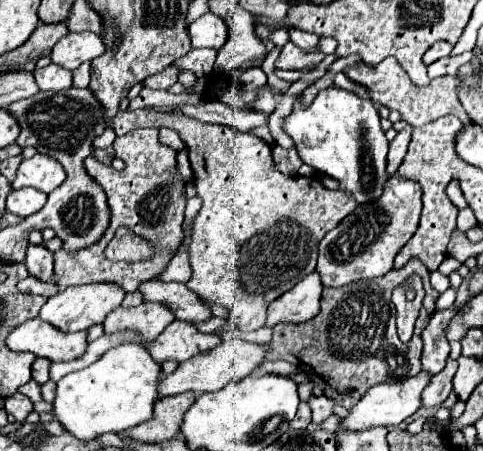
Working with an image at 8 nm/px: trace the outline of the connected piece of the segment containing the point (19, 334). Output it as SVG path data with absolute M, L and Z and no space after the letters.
M32 318L16 326L6 336L6 346L12 348L14 352L32 352L34 356L58 362L82 356L88 344L86 344L86 332L76 332L76 334L56 332L52 324L40 318Z

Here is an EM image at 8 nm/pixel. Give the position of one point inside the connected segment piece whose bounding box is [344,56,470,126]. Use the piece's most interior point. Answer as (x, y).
(387, 83)

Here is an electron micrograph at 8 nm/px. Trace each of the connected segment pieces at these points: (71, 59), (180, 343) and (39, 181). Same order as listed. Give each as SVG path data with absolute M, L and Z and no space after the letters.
M80 32L80 34L66 34L56 42L52 48L52 62L66 68L76 70L82 62L92 62L104 52L104 46L100 44L100 36L92 32Z
M174 320L154 342L150 354L156 362L184 362L196 354L208 352L220 344L218 334L202 334L190 322Z
M36 154L30 160L22 160L22 164L18 166L12 190L32 186L44 194L50 194L62 182L64 182L64 168L50 156Z

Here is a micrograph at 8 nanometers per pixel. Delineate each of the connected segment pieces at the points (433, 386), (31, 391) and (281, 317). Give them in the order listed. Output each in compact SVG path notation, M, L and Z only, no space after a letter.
M448 358L446 368L440 374L436 374L430 380L430 384L424 388L424 392L422 392L422 408L440 406L448 398L448 394L452 392L452 378L456 374L456 368L458 368L456 360Z
M32 379L30 380L30 382L20 387L18 391L23 395L29 397L33 403L36 403L42 401L40 390L41 390L41 385L39 385Z
M316 272L308 274L296 288L284 292L268 306L268 326L276 326L278 322L306 322L312 320L320 310L320 294L322 284Z

